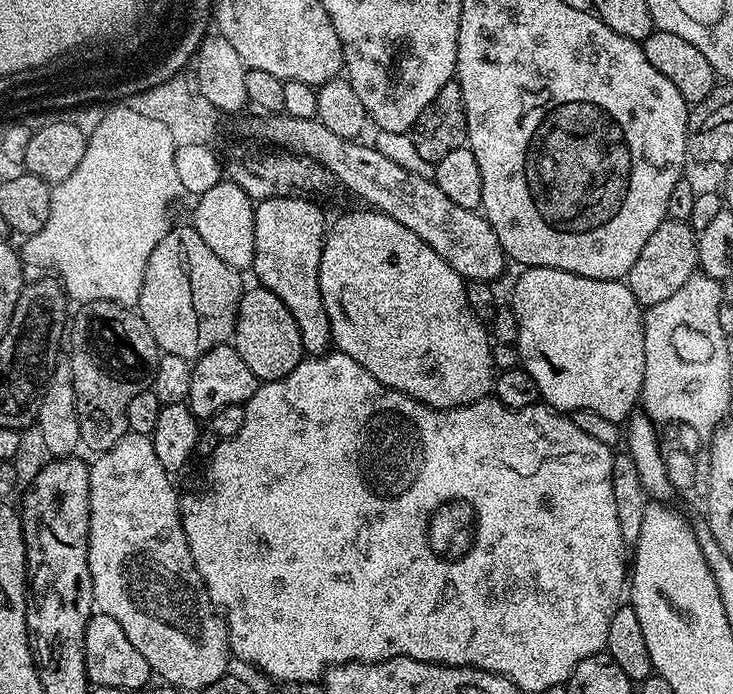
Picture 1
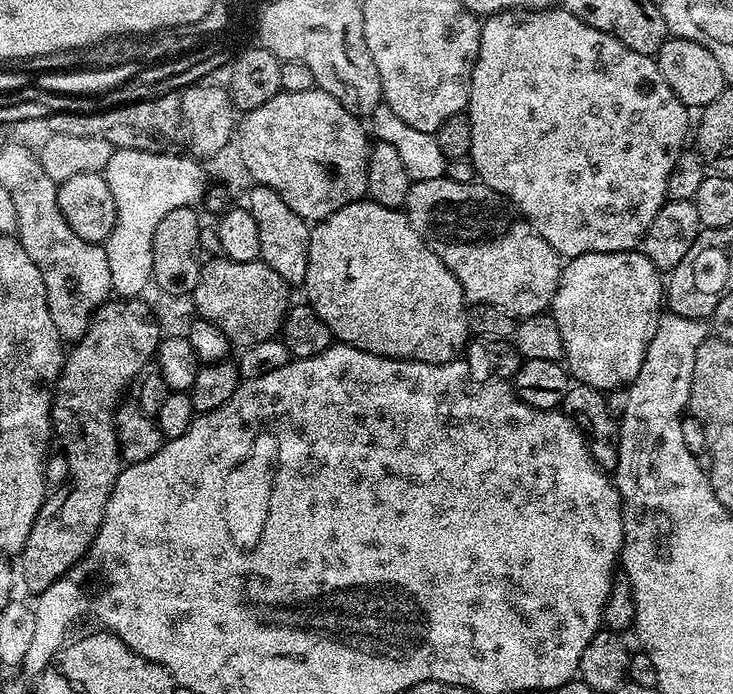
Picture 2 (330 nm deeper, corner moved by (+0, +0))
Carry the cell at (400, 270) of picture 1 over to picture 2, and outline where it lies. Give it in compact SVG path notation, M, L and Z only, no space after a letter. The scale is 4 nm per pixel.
M367 198L350 202L346 206L342 206L342 210L334 210L334 214L330 214L324 220L315 221L311 225L306 278L302 285L302 291L308 295L306 297L307 303L316 311L318 318L322 318L322 322L326 322L326 326L330 326L333 337L339 343L348 344L363 352L373 352L395 360L417 360L427 364L445 364L457 359L465 351L470 339L468 330L469 305L466 303L466 297L458 278L454 278L454 274L450 274L450 270L444 265L442 258L438 258L438 254L434 254L434 250L421 238L418 230L414 230L414 226L410 226L407 215L401 209L378 206L378 202Z

